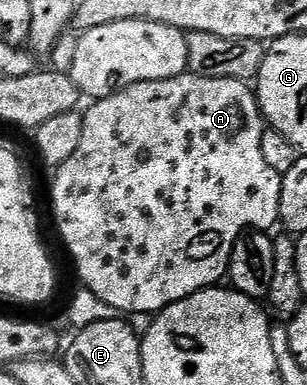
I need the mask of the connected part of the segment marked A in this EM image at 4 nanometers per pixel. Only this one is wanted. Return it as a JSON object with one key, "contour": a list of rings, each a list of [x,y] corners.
{"contour":[[[184,74],[177,75],[171,79],[161,79],[160,81],[140,81],[136,85],[128,85],[124,89],[120,89],[116,93],[112,93],[103,99],[95,99],[89,104],[90,108],[84,111],[82,120],[84,121],[84,133],[80,133],[80,145],[76,148],[76,153],[72,153],[72,157],[68,157],[68,161],[64,161],[53,172],[54,184],[50,187],[50,203],[54,206],[54,219],[58,222],[58,235],[62,238],[64,246],[70,250],[70,255],[74,258],[74,267],[78,270],[78,275],[82,278],[81,286],[87,291],[91,291],[96,297],[100,297],[100,301],[104,301],[104,305],[108,305],[116,313],[123,316],[130,316],[132,313],[144,313],[150,315],[164,310],[168,305],[172,305],[176,301],[180,301],[184,297],[188,297],[197,291],[203,291],[205,287],[213,287],[221,284],[227,278],[230,270],[230,254],[234,248],[234,243],[244,233],[251,229],[263,233],[269,232],[273,223],[279,222],[278,214],[280,213],[280,189],[282,188],[282,176],[276,173],[276,169],[272,169],[268,165],[268,161],[264,161],[262,150],[260,150],[260,137],[264,130],[264,120],[262,112],[258,110],[258,96],[252,90],[249,82],[240,79],[225,79],[224,77],[200,77],[199,75]]]}

